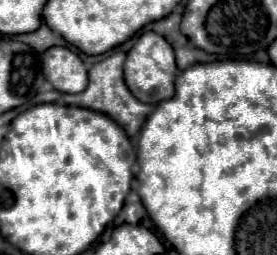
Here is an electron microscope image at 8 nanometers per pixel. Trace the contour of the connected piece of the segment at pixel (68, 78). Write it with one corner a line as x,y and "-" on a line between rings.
49,48
43,54
43,74
59,92
83,92
87,88
87,70
69,48

